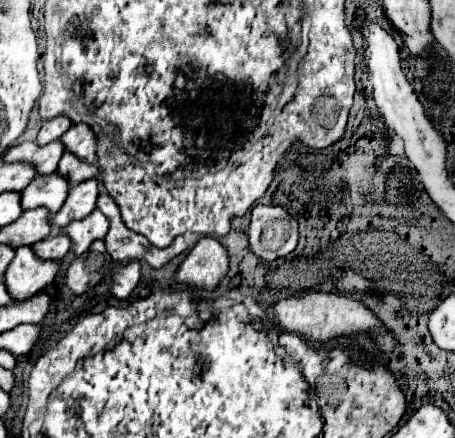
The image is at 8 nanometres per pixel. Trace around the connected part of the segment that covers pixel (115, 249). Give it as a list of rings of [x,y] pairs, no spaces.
[[[100,186],[100,196],[96,202],[96,208],[102,210],[102,214],[106,214],[106,218],[110,218],[110,230],[104,238],[104,244],[106,244],[106,252],[112,256],[112,260],[118,260],[118,262],[146,260],[152,268],[162,268],[174,256],[182,254],[188,248],[188,242],[184,240],[184,236],[174,238],[174,242],[168,248],[158,250],[158,248],[150,246],[150,242],[146,242],[144,236],[130,232],[120,218],[120,210],[118,210],[116,202],[108,194],[102,192],[102,186]]]

